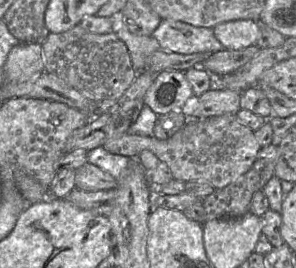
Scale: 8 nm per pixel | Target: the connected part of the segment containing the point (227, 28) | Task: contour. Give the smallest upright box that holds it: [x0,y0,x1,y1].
[213,19,261,50]

